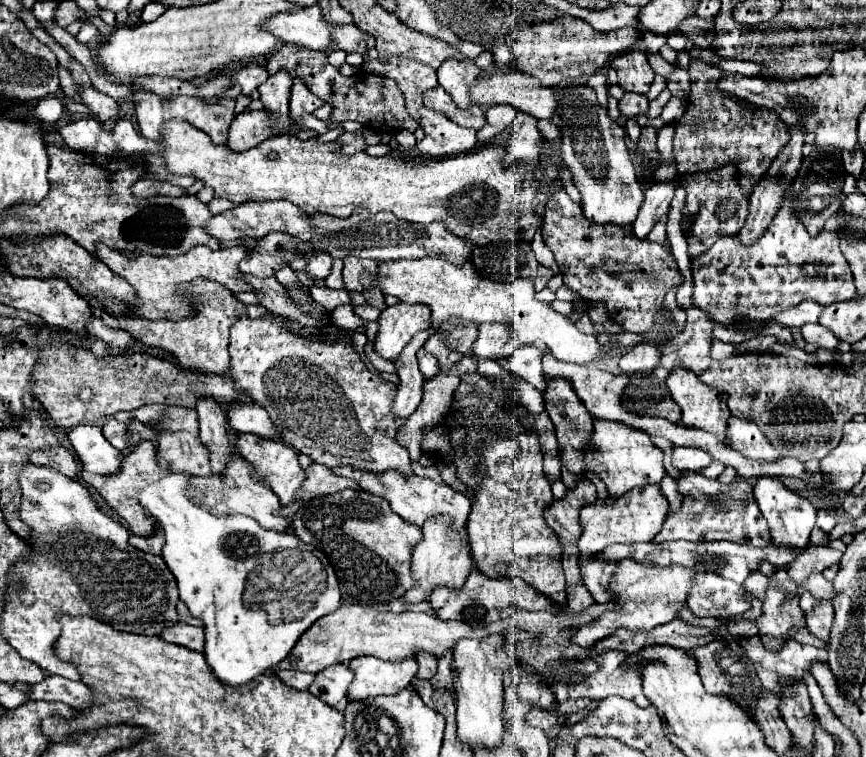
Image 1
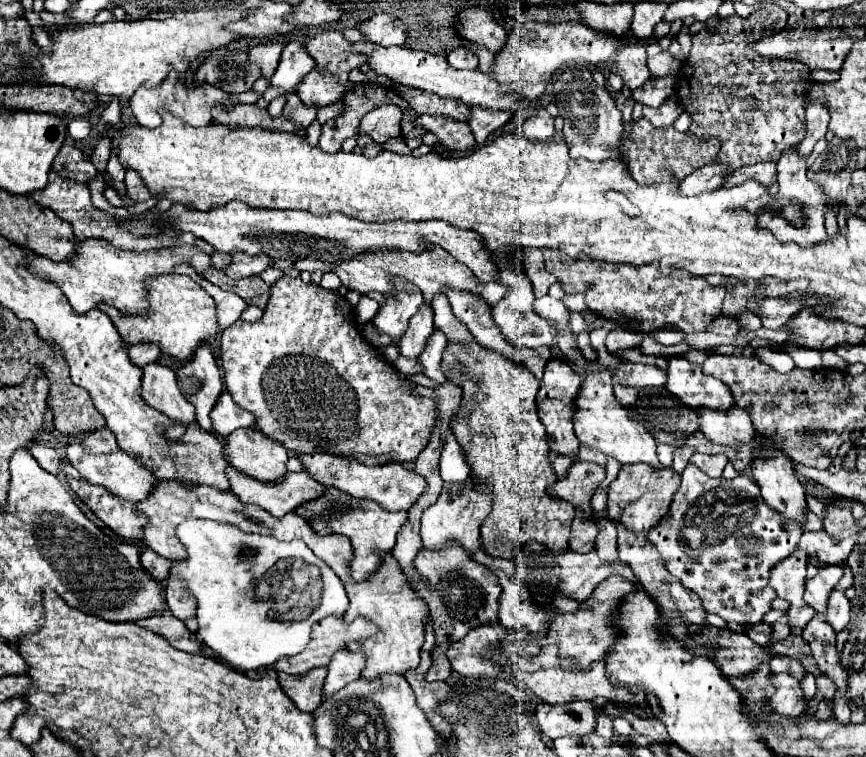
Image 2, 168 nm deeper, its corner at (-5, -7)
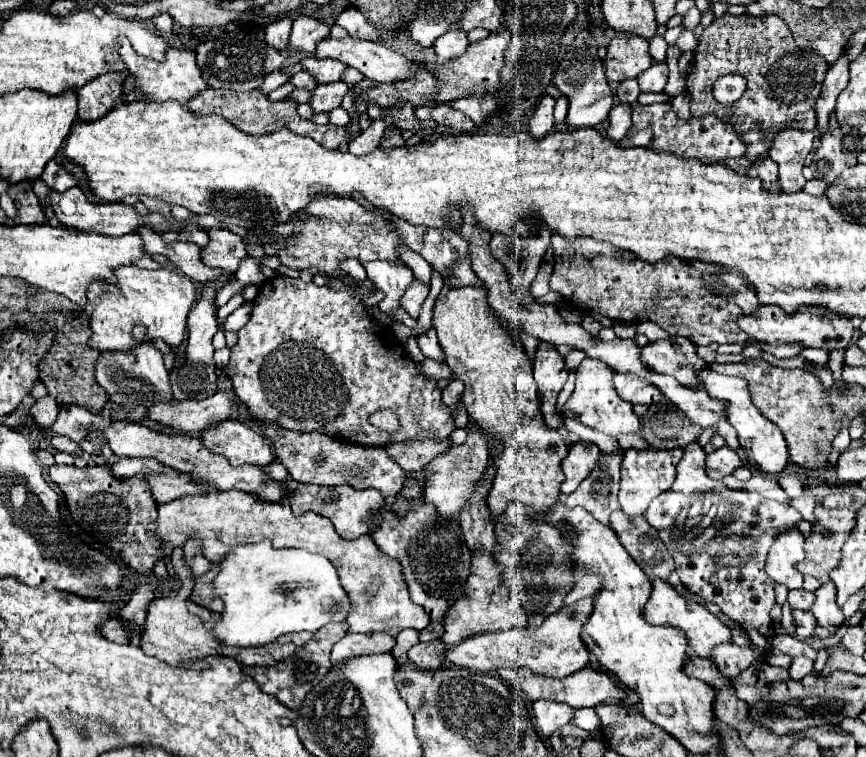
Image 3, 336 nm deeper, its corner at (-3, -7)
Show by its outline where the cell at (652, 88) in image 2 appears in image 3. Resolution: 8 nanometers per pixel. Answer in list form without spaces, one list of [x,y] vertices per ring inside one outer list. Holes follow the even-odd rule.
[[[654,63],[650,69],[640,73],[636,79],[638,79],[640,91],[660,93],[660,91],[664,91],[664,85],[668,81],[668,67],[666,67],[666,63]]]

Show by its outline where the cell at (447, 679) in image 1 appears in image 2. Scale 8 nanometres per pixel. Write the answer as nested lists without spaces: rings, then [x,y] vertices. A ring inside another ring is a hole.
[[[436,647],[434,649],[434,653],[432,653],[432,667],[426,673],[428,681],[446,681],[448,679],[452,669],[450,669],[450,661],[446,657],[446,651],[448,651],[448,647]]]

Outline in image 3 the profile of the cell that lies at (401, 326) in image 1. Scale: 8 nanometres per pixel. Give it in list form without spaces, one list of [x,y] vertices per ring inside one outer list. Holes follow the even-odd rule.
[[[370,261],[364,265],[368,279],[374,281],[378,291],[384,291],[386,299],[380,303],[380,311],[392,315],[400,307],[400,297],[414,279],[414,273],[406,265],[394,265],[394,261]]]

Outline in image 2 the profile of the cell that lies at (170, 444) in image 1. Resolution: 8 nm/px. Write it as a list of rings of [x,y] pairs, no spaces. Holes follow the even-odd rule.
[[[150,363],[142,367],[142,371],[144,401],[172,421],[172,425],[168,427],[168,441],[182,439],[186,429],[196,421],[194,405],[182,395],[172,369]]]

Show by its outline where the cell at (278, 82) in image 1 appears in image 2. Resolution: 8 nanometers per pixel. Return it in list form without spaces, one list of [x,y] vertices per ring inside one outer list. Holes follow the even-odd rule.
[[[292,41],[282,51],[282,57],[280,57],[278,69],[270,81],[270,87],[284,89],[286,95],[296,93],[296,87],[312,69],[314,69],[314,61],[304,51],[304,45],[300,45],[298,41]]]

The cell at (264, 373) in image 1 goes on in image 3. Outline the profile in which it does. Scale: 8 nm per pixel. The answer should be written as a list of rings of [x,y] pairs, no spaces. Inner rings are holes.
[[[274,275],[272,279],[266,279],[254,299],[254,305],[252,305],[252,313],[250,313],[250,321],[238,331],[238,345],[232,347],[232,355],[230,355],[230,363],[232,367],[236,367],[236,373],[230,375],[230,381],[232,381],[232,387],[234,387],[234,393],[238,395],[238,399],[242,403],[248,405],[250,413],[262,421],[276,421],[280,423],[284,429],[294,429],[294,431],[322,431],[330,437],[338,437],[338,439],[344,439],[344,441],[350,441],[350,443],[358,443],[358,445],[364,445],[364,447],[386,447],[390,443],[400,443],[400,441],[410,441],[410,439],[446,439],[450,437],[452,429],[456,427],[454,425],[454,419],[452,419],[452,413],[450,409],[442,403],[442,389],[438,389],[436,381],[430,379],[430,377],[422,377],[422,363],[416,363],[412,361],[412,357],[408,355],[406,347],[394,337],[394,335],[384,335],[384,333],[390,333],[390,329],[382,327],[378,321],[372,319],[372,315],[368,313],[368,307],[364,305],[364,297],[368,297],[370,293],[374,293],[374,285],[372,281],[364,281],[364,283],[348,283],[346,289],[342,291],[334,291],[330,289],[328,285],[324,287],[318,287],[316,283],[306,283],[302,279],[292,279],[292,277],[286,277],[286,275]],[[378,409],[392,409],[398,419],[402,421],[402,427],[400,431],[396,433],[388,433],[388,431],[382,431],[382,429],[376,429],[368,423],[368,415],[378,411]]]

